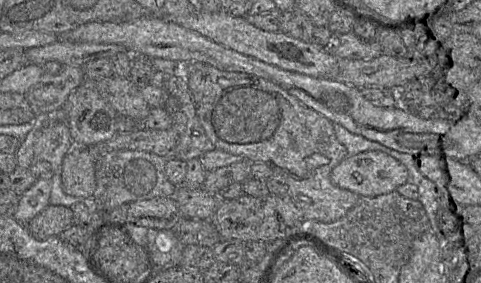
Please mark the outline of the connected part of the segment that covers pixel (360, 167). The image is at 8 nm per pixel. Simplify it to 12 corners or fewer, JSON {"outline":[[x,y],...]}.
{"outline":[[368,150],[332,169],[336,186],[359,196],[396,191],[408,170]]}

